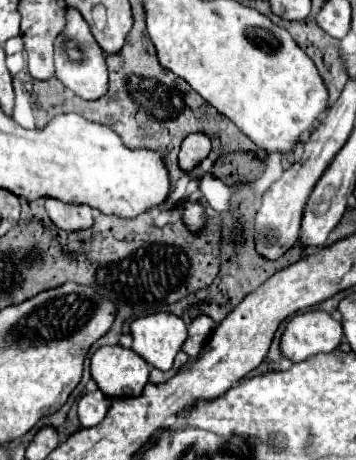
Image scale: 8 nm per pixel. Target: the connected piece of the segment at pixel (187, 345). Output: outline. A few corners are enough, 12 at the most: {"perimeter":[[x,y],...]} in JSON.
{"perimeter":[[204,318],[204,326],[192,326],[182,350],[198,356],[208,340],[214,322]]}

